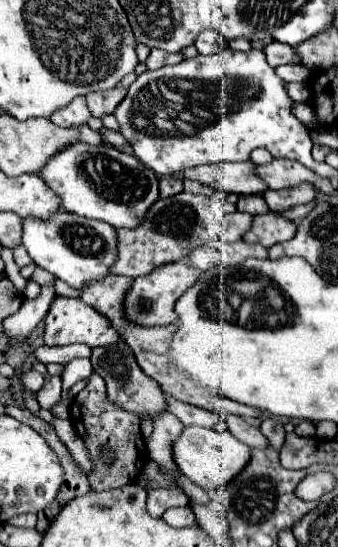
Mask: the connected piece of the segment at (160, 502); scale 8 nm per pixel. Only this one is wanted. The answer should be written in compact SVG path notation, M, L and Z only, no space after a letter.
M152 489L152 491L148 491L146 511L152 517L162 517L166 509L186 507L186 505L188 505L188 497L180 489Z

